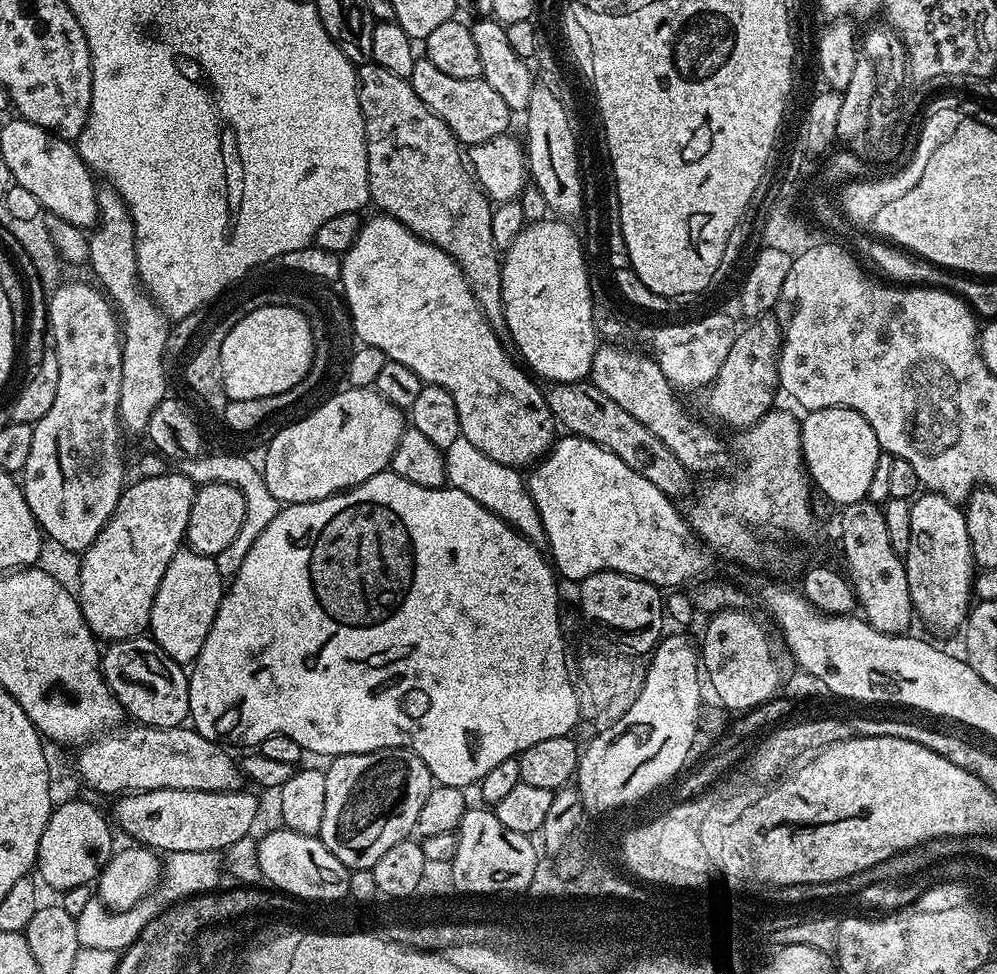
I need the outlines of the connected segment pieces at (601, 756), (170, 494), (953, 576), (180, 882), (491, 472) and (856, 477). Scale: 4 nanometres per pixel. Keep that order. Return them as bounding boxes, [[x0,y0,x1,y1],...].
[[574,635,702,814],[78,470,198,642],[903,491,974,632],[76,851,223,952],[444,436,545,544],[800,408,882,506]]

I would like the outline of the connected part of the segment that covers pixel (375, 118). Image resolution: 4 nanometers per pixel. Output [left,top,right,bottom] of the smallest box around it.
[356,62,516,354]

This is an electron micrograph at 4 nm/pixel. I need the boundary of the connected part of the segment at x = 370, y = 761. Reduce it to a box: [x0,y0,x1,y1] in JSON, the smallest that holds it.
[318,748,434,870]

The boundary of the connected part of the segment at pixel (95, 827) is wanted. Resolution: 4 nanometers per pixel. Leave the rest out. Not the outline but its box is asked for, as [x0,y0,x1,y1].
[35,800,114,894]

